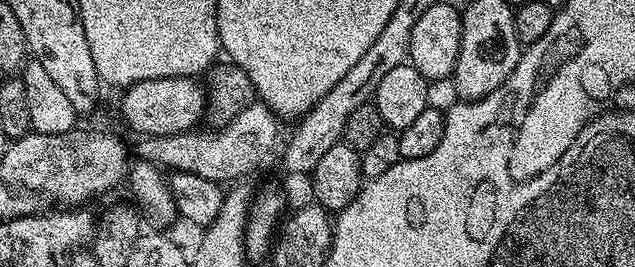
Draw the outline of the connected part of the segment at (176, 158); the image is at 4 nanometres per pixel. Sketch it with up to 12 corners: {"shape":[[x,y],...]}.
{"shape":[[254,100],[214,134],[143,137],[137,157],[234,184],[278,142]]}

